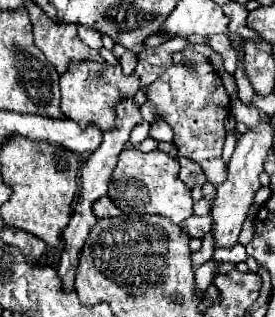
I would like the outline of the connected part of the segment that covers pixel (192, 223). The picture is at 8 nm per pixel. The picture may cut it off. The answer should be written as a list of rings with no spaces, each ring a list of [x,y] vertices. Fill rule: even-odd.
[[[193,215],[181,223],[181,227],[191,238],[203,238],[211,229],[212,218],[210,215]]]

